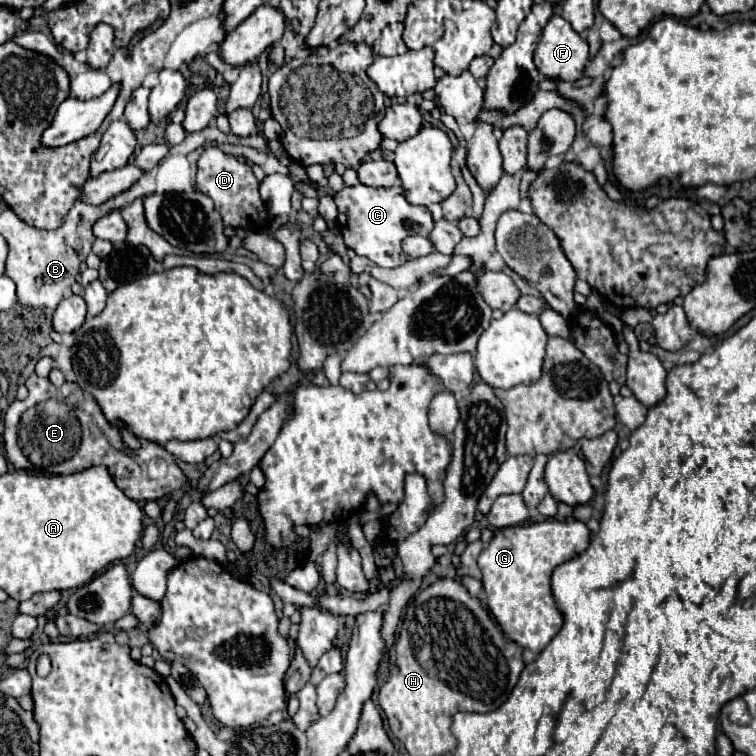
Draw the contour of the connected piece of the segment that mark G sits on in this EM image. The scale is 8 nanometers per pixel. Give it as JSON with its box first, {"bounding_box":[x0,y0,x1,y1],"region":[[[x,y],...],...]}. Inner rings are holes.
{"bounding_box":[478,519,590,653],"region":[[[546,519],[542,523],[526,523],[516,527],[506,527],[494,531],[492,541],[484,547],[484,551],[478,557],[478,567],[482,571],[482,585],[488,597],[488,609],[496,617],[498,625],[502,627],[504,635],[518,643],[524,649],[530,649],[534,653],[540,653],[552,637],[562,627],[562,615],[554,603],[552,591],[550,591],[550,575],[554,567],[560,563],[580,555],[590,545],[590,531],[582,521],[556,521]]]}

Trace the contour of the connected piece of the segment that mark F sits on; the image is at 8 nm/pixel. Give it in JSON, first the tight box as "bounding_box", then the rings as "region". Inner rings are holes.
{"bounding_box":[534,15,589,81],"region":[[[552,15],[534,53],[534,63],[548,79],[576,81],[589,61],[589,46],[566,19]]]}

